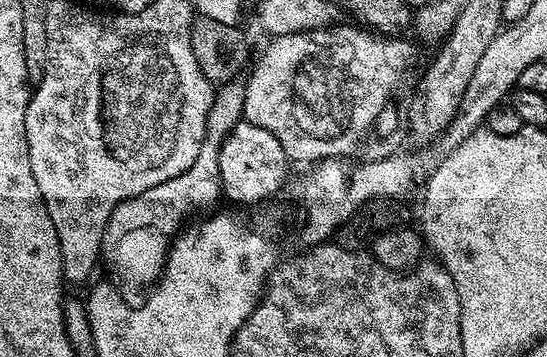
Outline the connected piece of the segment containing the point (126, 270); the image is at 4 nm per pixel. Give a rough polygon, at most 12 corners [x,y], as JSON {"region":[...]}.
{"region":[[219,85],[192,168],[124,200],[100,258],[157,283],[182,221],[223,197],[220,148],[246,88]]}

